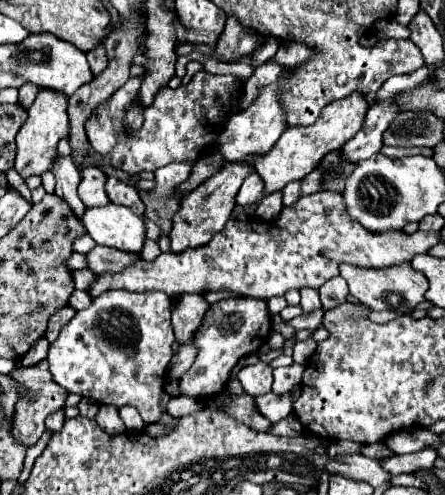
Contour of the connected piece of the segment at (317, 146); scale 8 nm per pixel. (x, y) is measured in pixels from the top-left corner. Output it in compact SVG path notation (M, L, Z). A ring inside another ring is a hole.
M352 93L340 101L332 101L326 105L314 125L308 127L288 127L282 137L276 141L276 145L268 151L268 155L262 155L254 161L254 171L264 179L266 183L266 195L284 189L290 181L298 181L304 175L308 175L316 163L328 153L338 147L342 147L348 139L352 139L360 127L364 127L364 115L368 111L368 99L364 93Z

